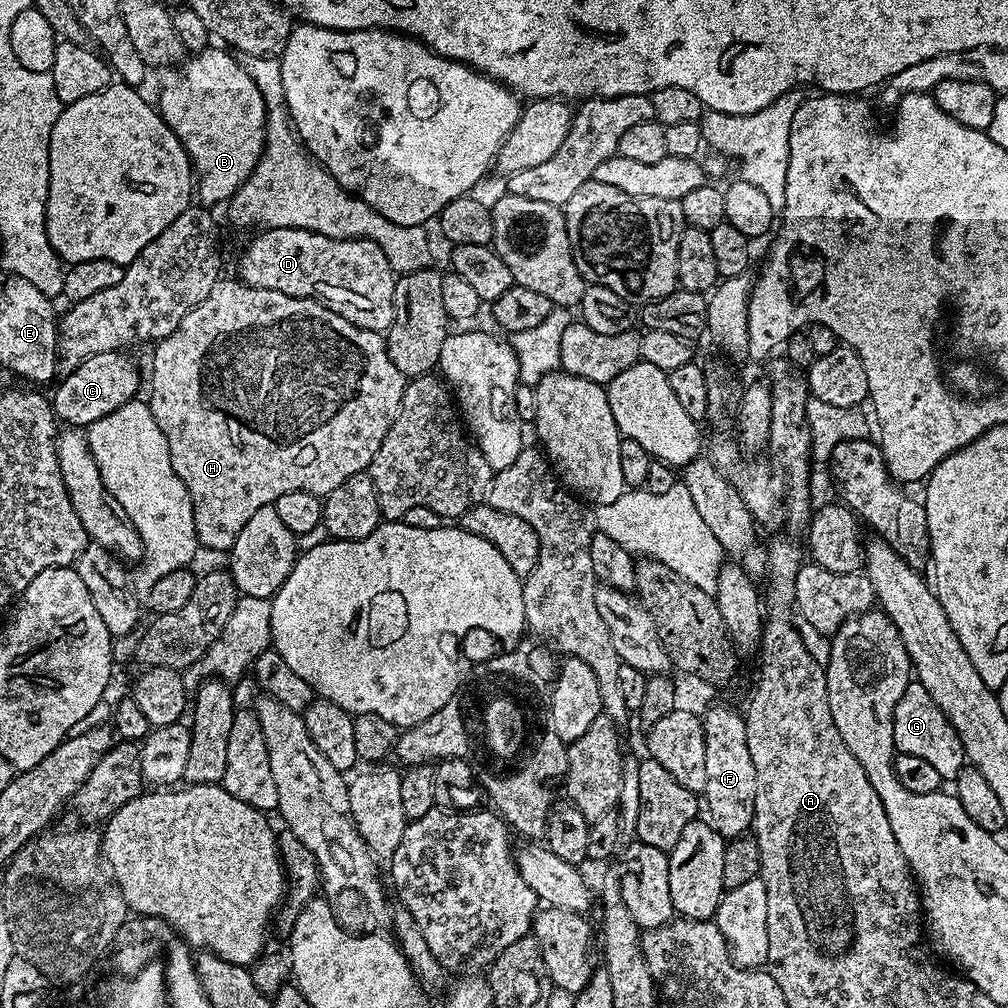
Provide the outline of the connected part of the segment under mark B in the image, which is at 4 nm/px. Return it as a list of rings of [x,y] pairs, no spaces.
[[[208,46],[203,52],[189,55],[179,70],[165,71],[164,85],[160,88],[160,104],[158,103],[160,117],[167,122],[172,133],[188,151],[194,173],[194,192],[199,203],[204,206],[220,203],[223,205],[231,200],[232,195],[252,179],[252,171],[260,166],[264,155],[266,110],[262,94],[254,78],[250,78],[250,74],[237,57],[223,47],[215,47]]]

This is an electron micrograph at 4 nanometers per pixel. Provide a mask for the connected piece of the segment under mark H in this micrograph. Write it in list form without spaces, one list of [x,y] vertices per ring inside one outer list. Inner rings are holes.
[[[221,278],[217,280],[214,290],[210,290],[210,294],[206,294],[206,298],[202,298],[202,302],[198,302],[198,306],[194,306],[190,310],[190,314],[186,314],[186,318],[182,318],[182,322],[178,322],[178,326],[173,332],[159,341],[155,345],[156,348],[152,352],[152,400],[150,399],[150,407],[154,418],[158,422],[158,426],[162,430],[162,434],[166,438],[166,446],[170,450],[170,462],[174,466],[174,474],[178,474],[178,478],[182,478],[182,482],[186,486],[186,490],[190,494],[190,502],[194,510],[194,526],[196,527],[196,538],[201,545],[204,544],[208,548],[213,548],[221,554],[227,553],[234,546],[234,538],[238,538],[238,534],[242,530],[242,526],[246,526],[246,522],[250,522],[250,518],[260,508],[267,508],[275,505],[278,498],[282,498],[282,494],[290,494],[290,490],[306,490],[310,494],[318,497],[325,497],[334,490],[334,486],[342,486],[342,482],[346,482],[346,478],[350,478],[350,474],[358,474],[365,471],[371,464],[374,454],[378,454],[378,446],[382,446],[382,438],[386,438],[389,426],[394,422],[394,418],[400,413],[400,403],[402,402],[402,394],[406,377],[398,370],[398,366],[394,366],[394,362],[390,362],[390,354],[385,337],[374,330],[366,330],[354,326],[354,322],[346,322],[346,318],[342,318],[338,314],[334,314],[334,310],[330,310],[327,304],[321,304],[318,300],[307,300],[306,298],[298,298],[290,294],[282,294],[278,290],[262,290],[255,288],[249,284],[245,284],[239,278],[227,280]]]

